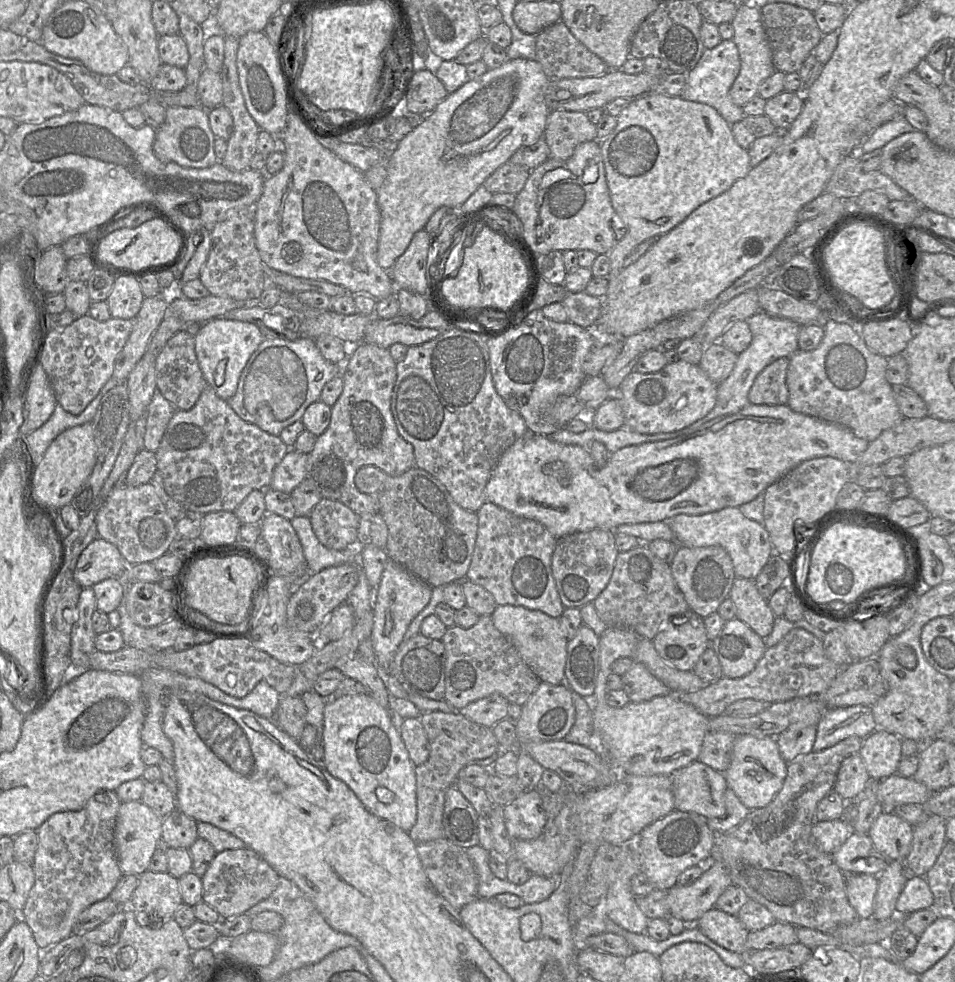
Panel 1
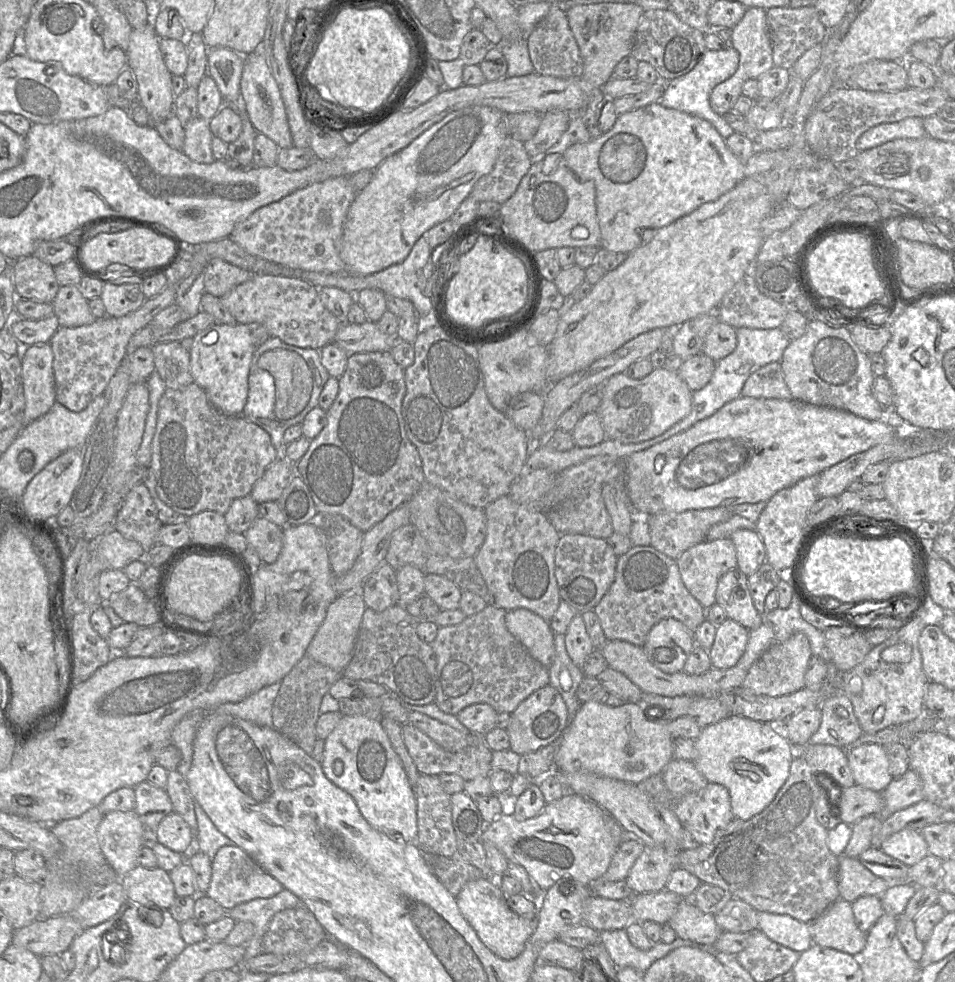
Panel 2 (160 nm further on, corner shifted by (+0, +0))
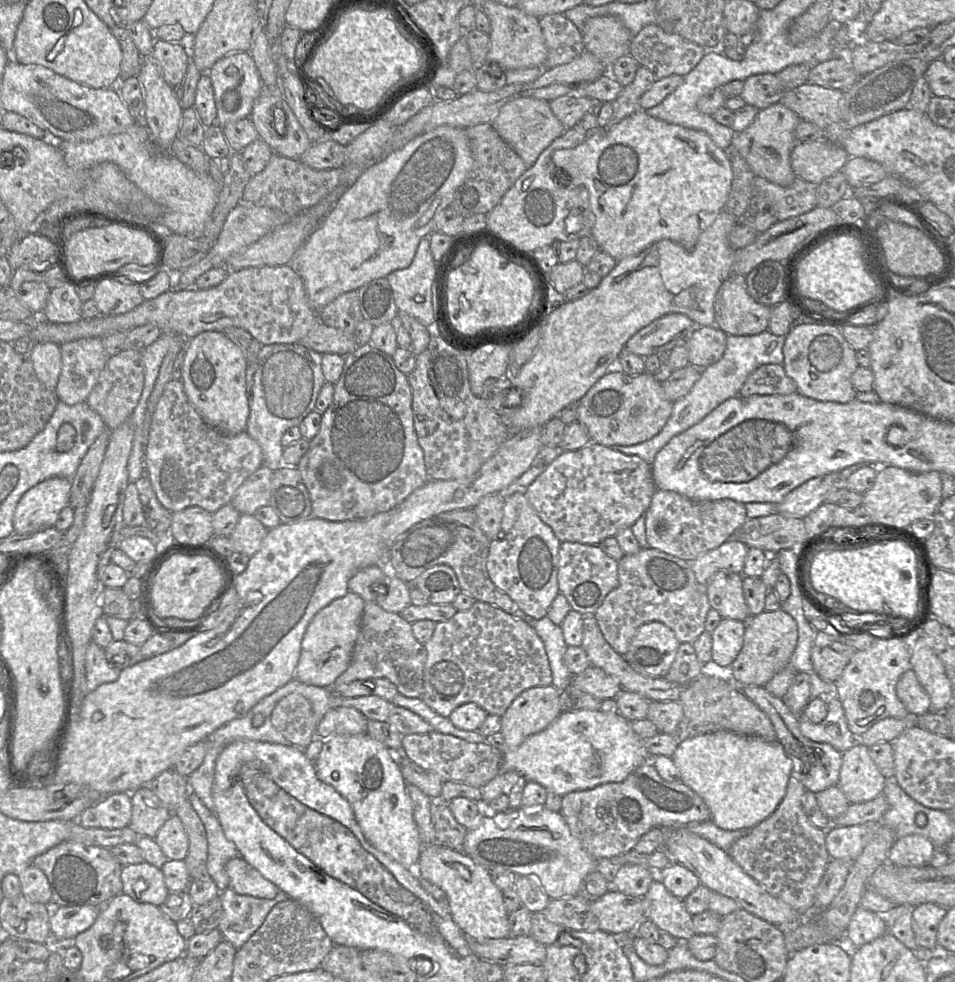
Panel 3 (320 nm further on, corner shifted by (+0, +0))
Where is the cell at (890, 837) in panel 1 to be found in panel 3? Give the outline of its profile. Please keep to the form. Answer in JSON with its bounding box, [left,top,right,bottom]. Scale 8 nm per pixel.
[888,835,937,867]

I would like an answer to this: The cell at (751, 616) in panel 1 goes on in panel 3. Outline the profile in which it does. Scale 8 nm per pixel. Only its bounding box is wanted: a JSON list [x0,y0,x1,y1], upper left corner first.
[706,570,752,622]

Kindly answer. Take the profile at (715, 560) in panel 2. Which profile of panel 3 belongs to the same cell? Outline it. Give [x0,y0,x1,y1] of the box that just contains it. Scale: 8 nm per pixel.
[689,539,749,587]

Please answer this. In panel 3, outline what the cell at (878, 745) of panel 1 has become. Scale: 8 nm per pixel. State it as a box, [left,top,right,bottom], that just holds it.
[837,743,886,804]

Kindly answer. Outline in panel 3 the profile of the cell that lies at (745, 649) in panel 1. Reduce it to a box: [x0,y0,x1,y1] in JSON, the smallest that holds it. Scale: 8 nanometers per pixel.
[712,618,746,671]

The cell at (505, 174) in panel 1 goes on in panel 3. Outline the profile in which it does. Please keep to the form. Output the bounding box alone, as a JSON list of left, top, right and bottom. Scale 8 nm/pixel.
[450,123,527,218]

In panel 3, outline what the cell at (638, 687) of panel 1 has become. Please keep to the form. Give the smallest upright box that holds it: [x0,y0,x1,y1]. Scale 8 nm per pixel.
[570,666,622,700]

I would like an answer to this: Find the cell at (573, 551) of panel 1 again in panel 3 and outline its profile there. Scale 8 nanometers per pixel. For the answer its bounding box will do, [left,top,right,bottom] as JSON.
[557,542,618,616]

